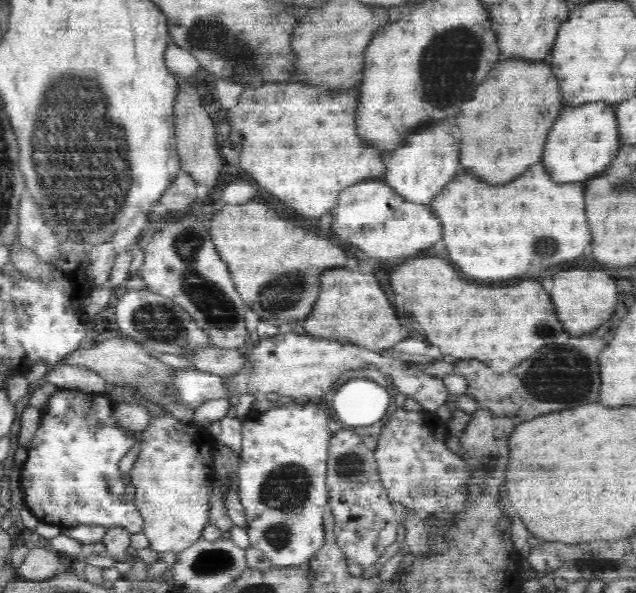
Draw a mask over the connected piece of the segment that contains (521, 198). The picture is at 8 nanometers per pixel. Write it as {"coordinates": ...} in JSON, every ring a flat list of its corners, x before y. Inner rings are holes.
{"coordinates":[[542,163,532,165,506,185,486,184,476,177,460,175,446,184,446,187,431,201,432,212,442,221,444,227,444,243,450,253,450,261,466,275,466,279,478,281,504,281,514,279,532,267,550,267,564,261,570,261,586,251,592,243,590,229,584,215,583,183,552,183,546,177,546,169]]}

